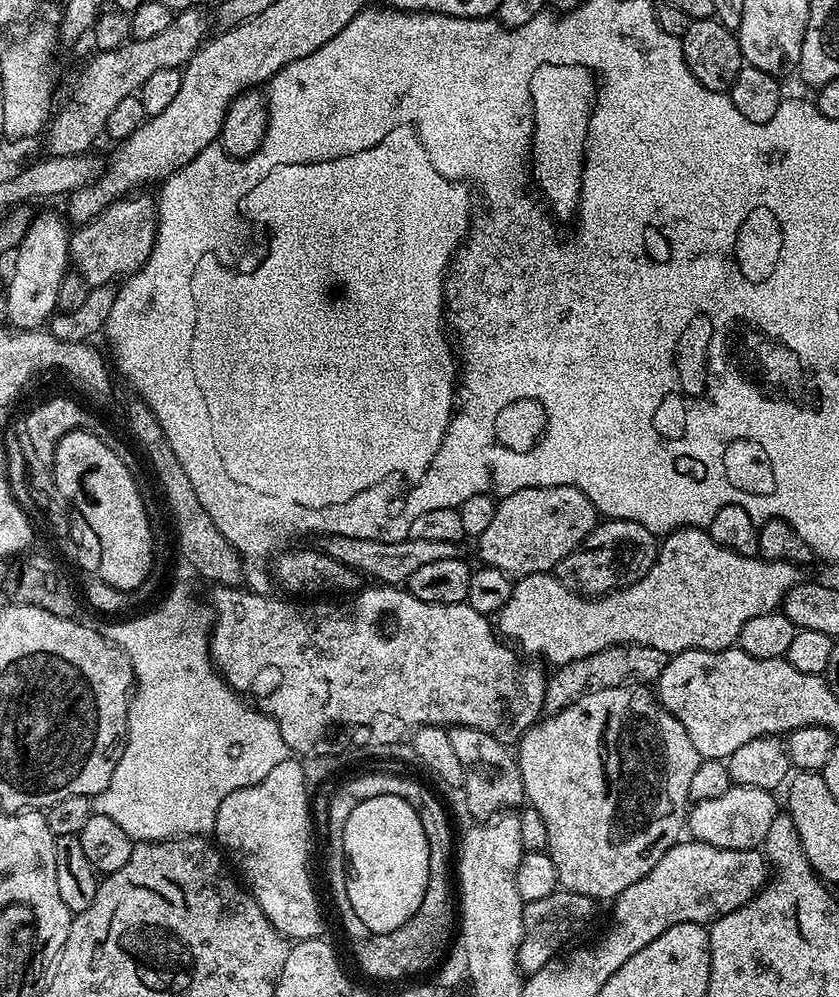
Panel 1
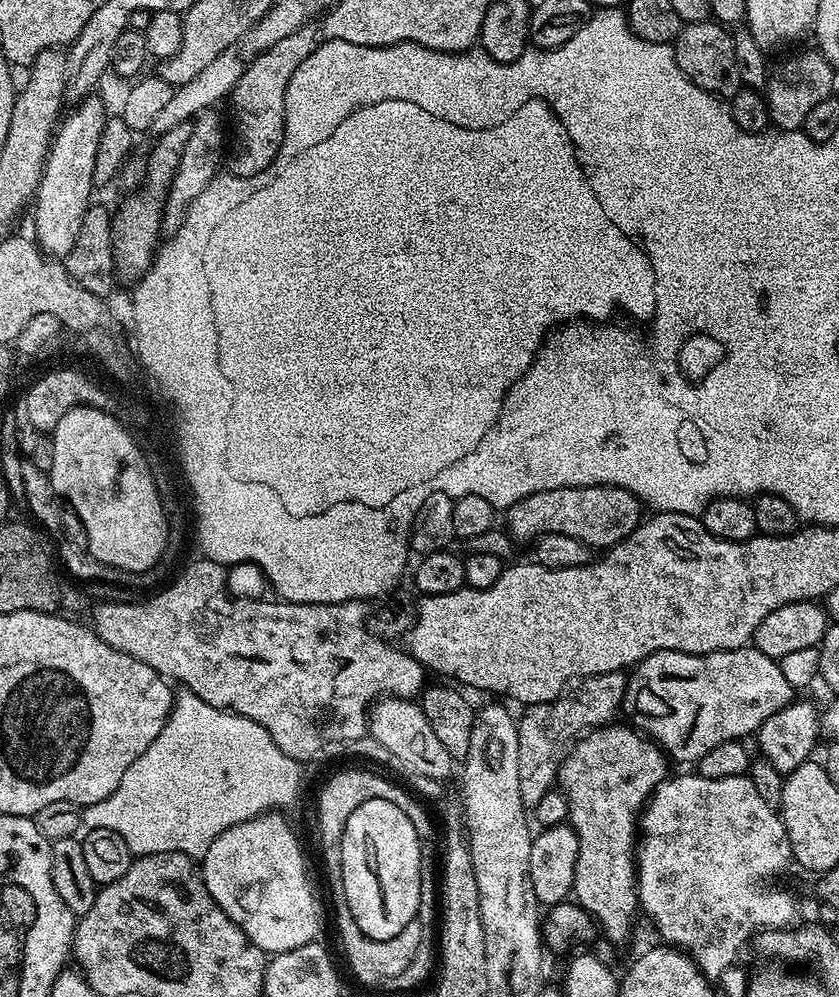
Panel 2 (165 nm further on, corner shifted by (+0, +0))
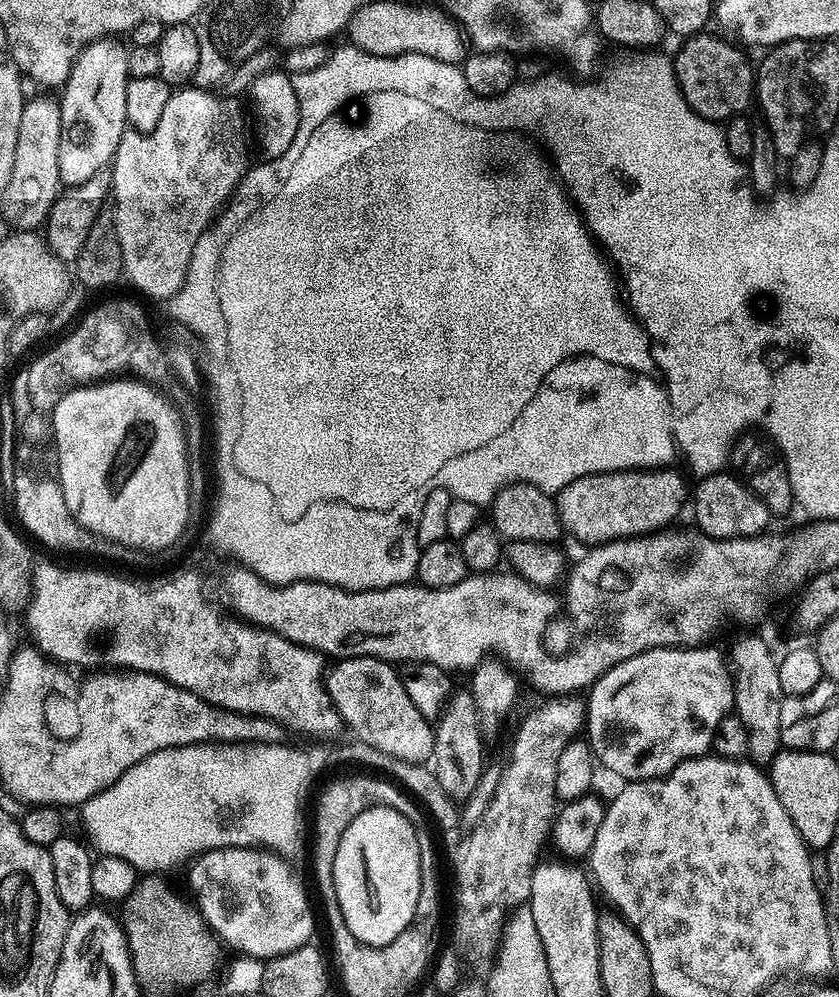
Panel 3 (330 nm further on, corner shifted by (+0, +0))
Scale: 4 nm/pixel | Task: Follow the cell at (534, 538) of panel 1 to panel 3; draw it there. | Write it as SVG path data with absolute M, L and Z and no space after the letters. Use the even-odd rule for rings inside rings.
M671 467L662 468L659 470L633 470L631 472L599 472L598 474L590 474L589 476L583 476L578 478L574 482L570 482L570 486L566 486L563 490L555 493L554 499L556 501L556 509L560 515L560 524L564 527L565 533L570 537L573 536L576 540L581 540L584 546L599 546L602 544L608 544L612 540L627 540L634 536L646 536L649 532L659 532L667 529L669 525L673 523L672 520L680 511L685 511L686 505L690 500L690 488L684 485L684 480L678 473L672 472Z

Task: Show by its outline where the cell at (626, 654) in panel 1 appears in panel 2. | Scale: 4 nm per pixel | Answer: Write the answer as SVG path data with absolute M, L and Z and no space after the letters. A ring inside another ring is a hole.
M624 672L594 674L583 677L575 687L557 696L555 700L527 705L521 711L524 713L519 713L516 726L518 786L522 790L525 806L535 806L542 794L553 791L570 745L589 730L607 725L615 717L612 715L621 711L627 689L628 676Z

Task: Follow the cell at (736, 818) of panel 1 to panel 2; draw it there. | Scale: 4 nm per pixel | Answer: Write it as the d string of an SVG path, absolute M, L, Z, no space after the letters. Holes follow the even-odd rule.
M691 775L664 779L642 809L642 835L634 857L636 894L643 915L652 919L661 941L686 952L705 976L718 978L752 928L794 923L800 908L786 889L772 885L772 879L793 863L790 838L779 811L762 799L747 775L717 780Z

